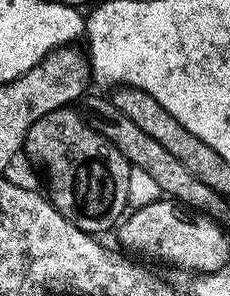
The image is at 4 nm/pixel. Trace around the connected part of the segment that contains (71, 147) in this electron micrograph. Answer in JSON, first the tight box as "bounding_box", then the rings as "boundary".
{"bounding_box":[24,107,132,235],"boundary":[[[74,107],[57,109],[36,119],[28,131],[24,149],[50,168],[49,192],[54,206],[85,233],[102,235],[114,224],[115,228],[127,212],[128,175],[132,166],[126,156],[76,110]]]}

